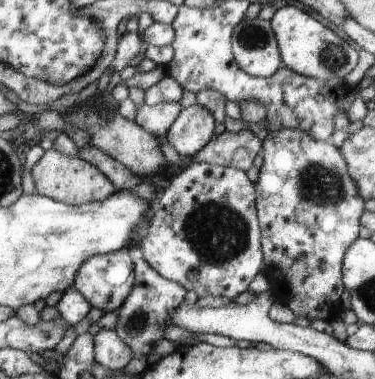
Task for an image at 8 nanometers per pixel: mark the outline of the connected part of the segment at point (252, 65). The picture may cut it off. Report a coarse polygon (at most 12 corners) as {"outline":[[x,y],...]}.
{"outline":[[244,17],[232,33],[239,65],[254,77],[283,66],[270,20]]}

